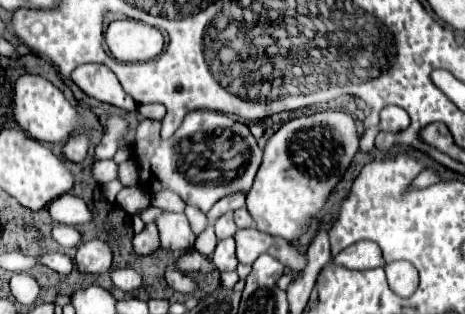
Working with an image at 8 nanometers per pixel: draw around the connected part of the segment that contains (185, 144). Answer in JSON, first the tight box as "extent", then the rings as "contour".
{"extent":[136,111,262,213],"contour":[[[190,111],[172,139],[160,139],[162,121],[144,119],[136,131],[136,161],[160,181],[160,187],[180,193],[184,203],[204,213],[224,195],[248,191],[262,163],[262,149],[246,125],[236,123],[224,113]]]}

